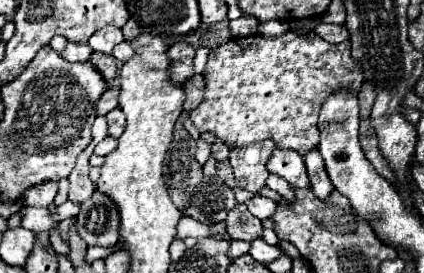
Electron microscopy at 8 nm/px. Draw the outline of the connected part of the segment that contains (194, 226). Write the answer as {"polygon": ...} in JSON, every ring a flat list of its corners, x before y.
{"polygon":[[182,217,178,223,178,235,180,239,186,237,196,237,196,239,204,239,204,237,212,237,212,235,224,235,226,233,226,223,198,223,192,217]]}

